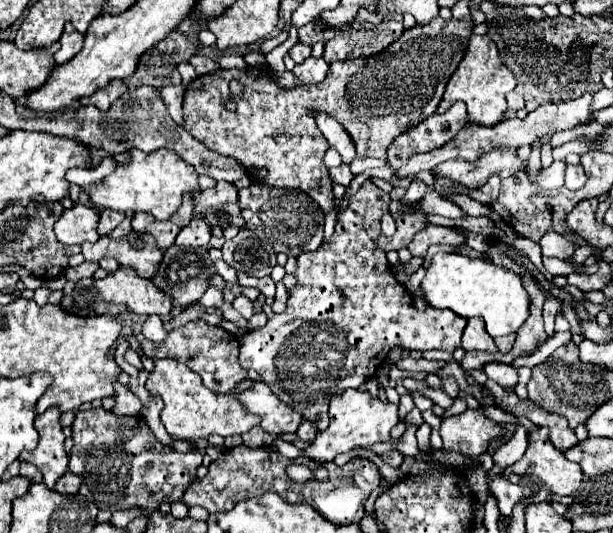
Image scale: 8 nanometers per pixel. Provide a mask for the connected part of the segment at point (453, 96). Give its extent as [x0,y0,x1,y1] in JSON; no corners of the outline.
[439,35,517,125]

